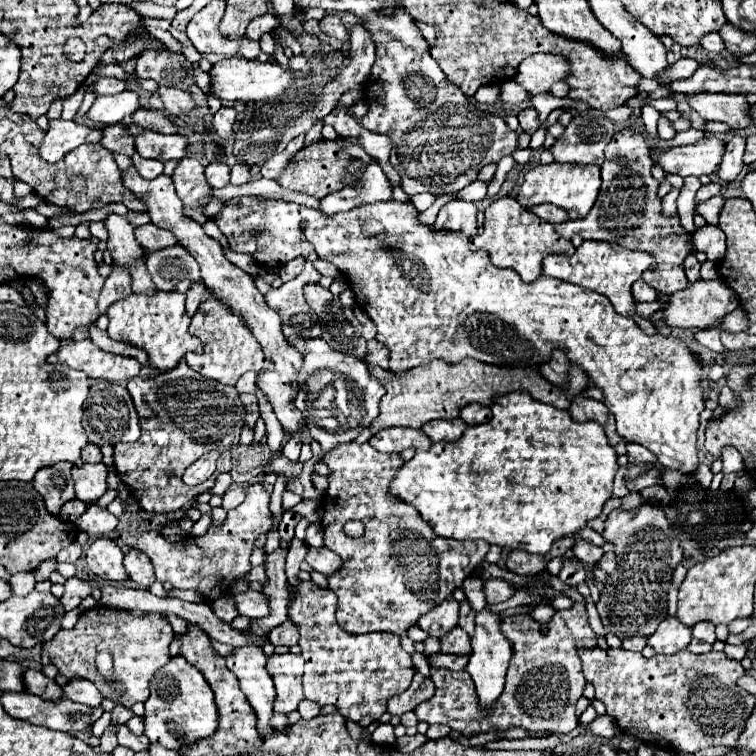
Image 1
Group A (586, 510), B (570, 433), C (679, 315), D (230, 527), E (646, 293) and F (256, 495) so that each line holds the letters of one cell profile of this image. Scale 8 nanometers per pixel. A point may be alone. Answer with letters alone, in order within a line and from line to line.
A B
C
D F
E

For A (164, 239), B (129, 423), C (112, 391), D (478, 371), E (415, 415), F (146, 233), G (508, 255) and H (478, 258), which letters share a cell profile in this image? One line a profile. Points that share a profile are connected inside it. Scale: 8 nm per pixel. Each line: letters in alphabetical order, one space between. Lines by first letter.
A F
B C
D E
G
H

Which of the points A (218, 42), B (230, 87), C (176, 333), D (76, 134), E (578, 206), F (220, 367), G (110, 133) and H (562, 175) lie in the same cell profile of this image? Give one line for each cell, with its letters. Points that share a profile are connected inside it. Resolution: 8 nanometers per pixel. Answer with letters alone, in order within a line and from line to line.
A
B
C
D
E H
F
G

